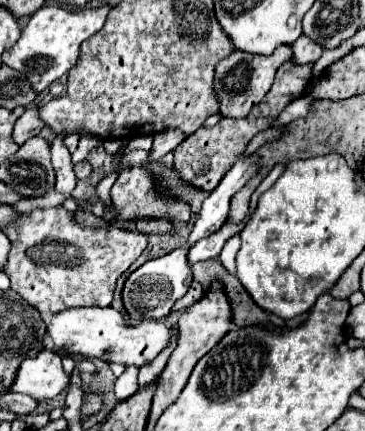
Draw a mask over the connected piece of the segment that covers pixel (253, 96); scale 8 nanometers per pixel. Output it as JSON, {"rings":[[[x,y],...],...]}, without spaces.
{"rings":[[[278,47],[278,51],[274,51],[274,55],[268,55],[268,57],[242,55],[242,51],[238,51],[238,53],[232,53],[230,57],[222,59],[214,71],[214,93],[220,101],[218,113],[222,117],[246,117],[250,113],[250,109],[268,93],[268,89],[274,81],[276,69],[284,61],[288,61],[290,55],[292,55],[290,47]]]}

